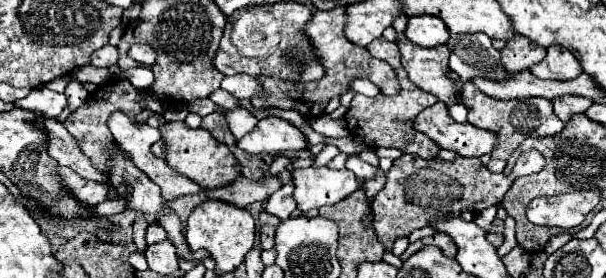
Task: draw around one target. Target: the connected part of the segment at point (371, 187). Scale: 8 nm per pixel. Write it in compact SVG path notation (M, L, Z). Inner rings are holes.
M380 171L374 179L370 179L370 181L366 181L364 183L364 189L366 189L366 199L368 199L368 203L372 203L372 199L378 195L378 191L384 187L384 173Z

